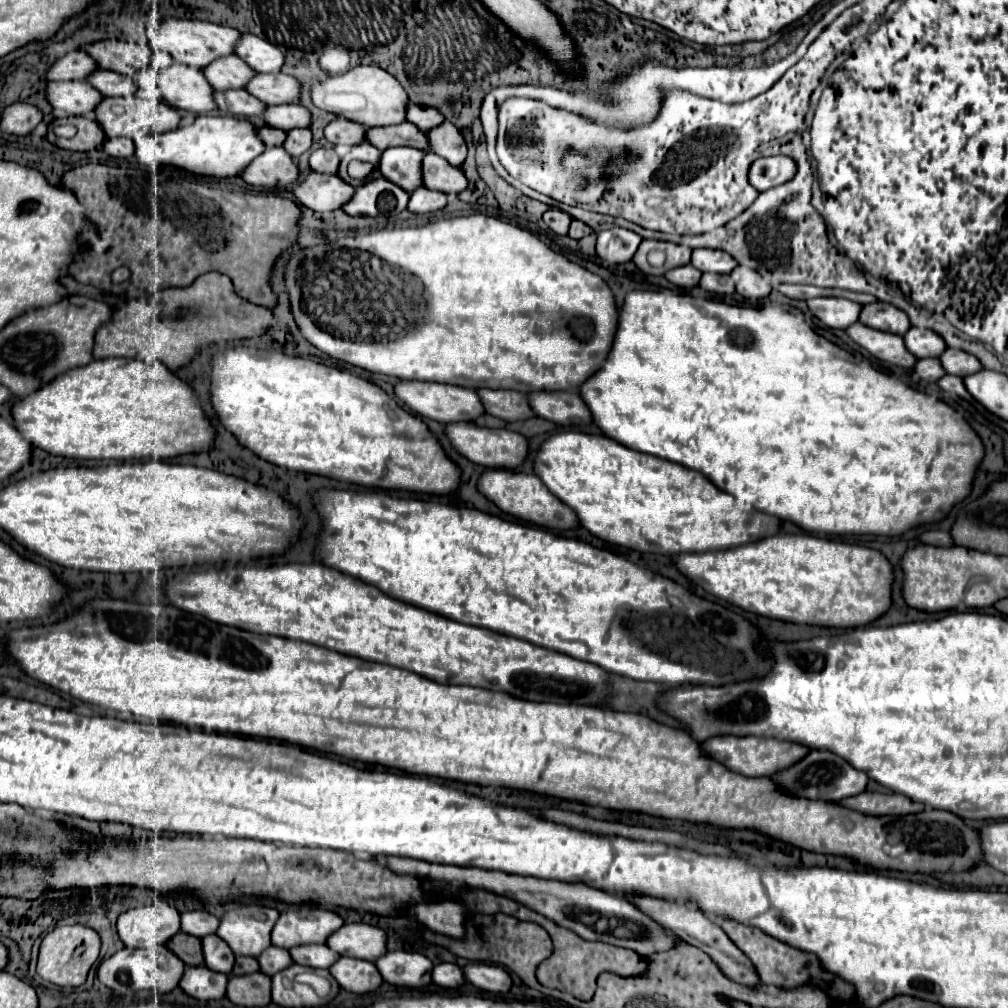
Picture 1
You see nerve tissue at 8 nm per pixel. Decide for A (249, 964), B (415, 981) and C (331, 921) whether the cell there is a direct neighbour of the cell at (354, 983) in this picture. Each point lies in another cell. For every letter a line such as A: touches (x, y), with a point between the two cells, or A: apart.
A: apart
B: touches (379, 971)
C: apart

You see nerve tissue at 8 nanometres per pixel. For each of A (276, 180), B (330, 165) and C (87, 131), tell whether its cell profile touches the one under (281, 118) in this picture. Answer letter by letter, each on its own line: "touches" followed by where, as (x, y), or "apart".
A: apart
B: apart
C: apart

